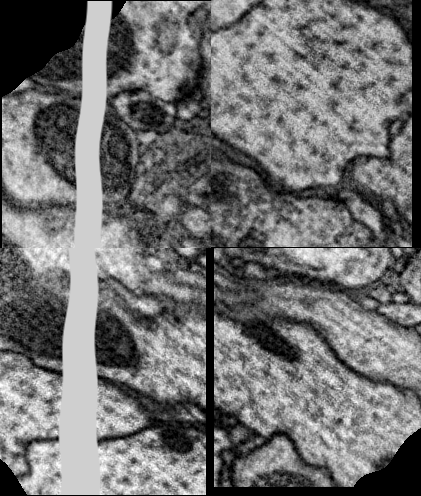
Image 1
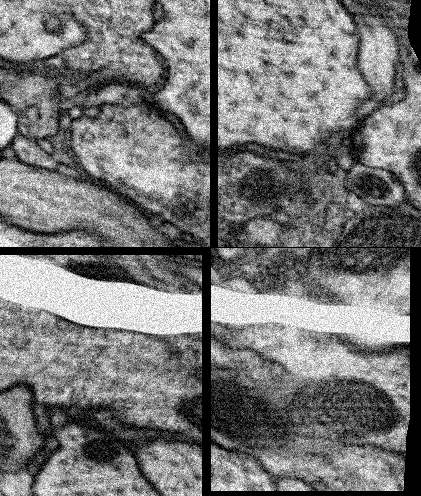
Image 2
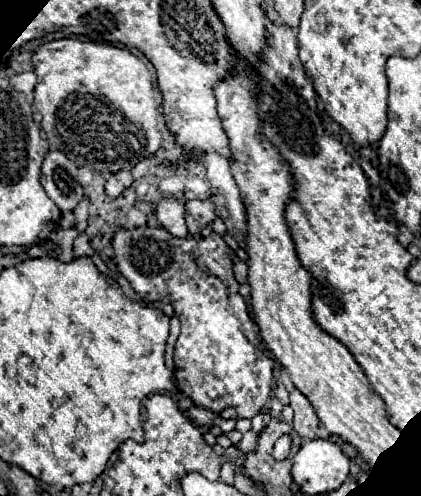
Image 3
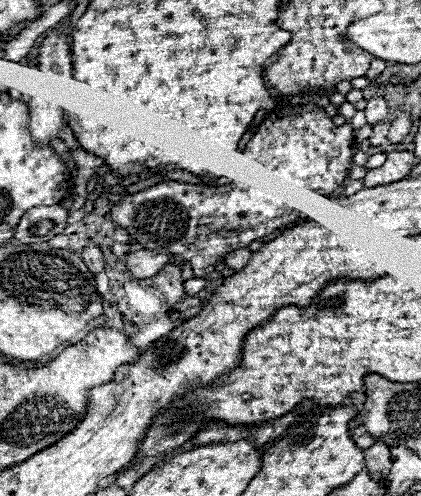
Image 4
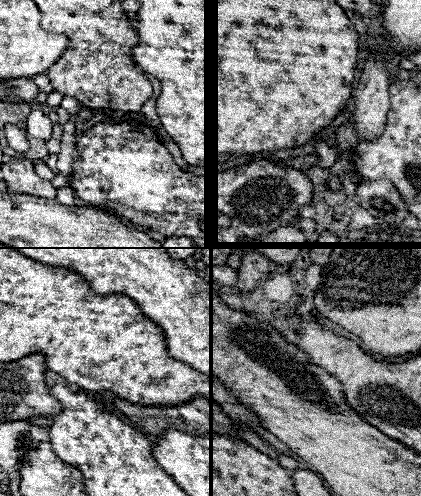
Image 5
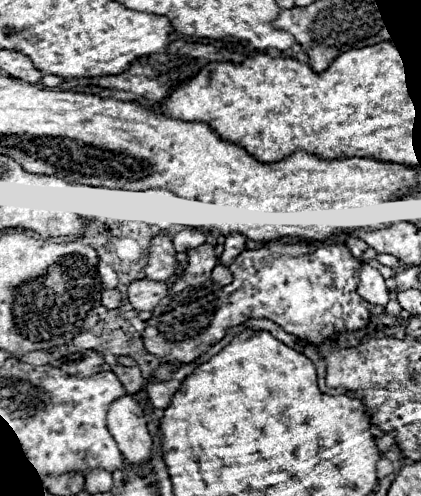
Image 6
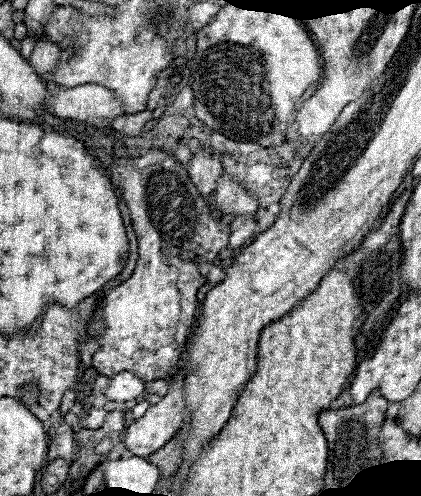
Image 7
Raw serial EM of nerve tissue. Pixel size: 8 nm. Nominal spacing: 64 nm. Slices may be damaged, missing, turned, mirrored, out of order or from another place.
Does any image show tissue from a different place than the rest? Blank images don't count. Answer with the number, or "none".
none

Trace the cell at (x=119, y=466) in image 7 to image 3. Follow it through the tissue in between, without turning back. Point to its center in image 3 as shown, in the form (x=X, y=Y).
(x=319, y=465)

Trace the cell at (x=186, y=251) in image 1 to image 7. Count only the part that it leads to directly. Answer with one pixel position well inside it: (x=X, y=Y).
(x=230, y=196)

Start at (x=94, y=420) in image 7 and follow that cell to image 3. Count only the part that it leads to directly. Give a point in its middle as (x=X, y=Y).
(x=248, y=442)

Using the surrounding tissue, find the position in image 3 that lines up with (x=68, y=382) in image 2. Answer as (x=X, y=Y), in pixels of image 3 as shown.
(x=376, y=252)

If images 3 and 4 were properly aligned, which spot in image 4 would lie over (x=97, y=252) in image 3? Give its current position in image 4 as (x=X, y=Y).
(x=118, y=189)

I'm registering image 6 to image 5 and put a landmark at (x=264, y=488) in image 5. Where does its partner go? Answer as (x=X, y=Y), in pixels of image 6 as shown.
(x=62, y=46)

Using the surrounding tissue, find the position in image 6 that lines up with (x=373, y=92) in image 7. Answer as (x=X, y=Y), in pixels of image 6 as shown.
(x=2, y=152)

